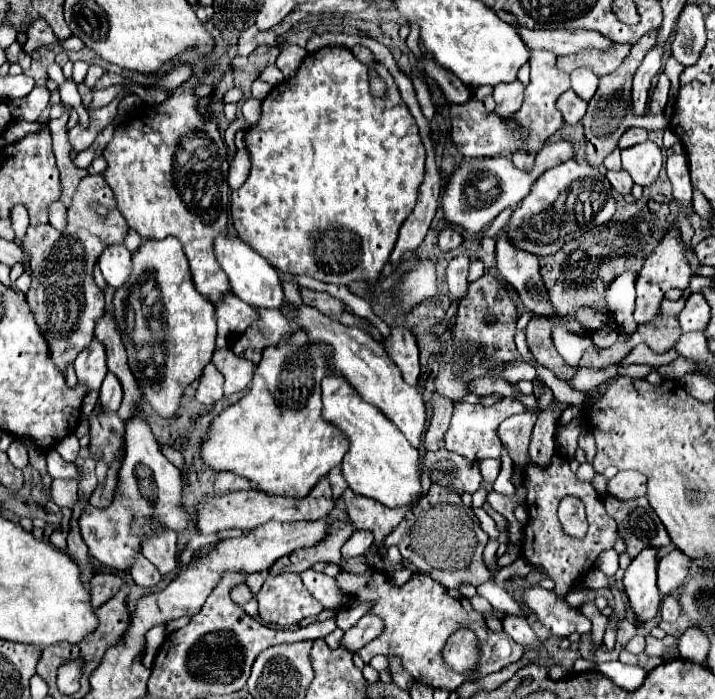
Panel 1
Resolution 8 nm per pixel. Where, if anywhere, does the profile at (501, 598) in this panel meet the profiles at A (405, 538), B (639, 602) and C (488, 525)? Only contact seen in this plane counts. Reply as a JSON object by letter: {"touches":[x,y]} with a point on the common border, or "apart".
{"A":{"touches":[484,582]},"B":"apart","C":"apart"}

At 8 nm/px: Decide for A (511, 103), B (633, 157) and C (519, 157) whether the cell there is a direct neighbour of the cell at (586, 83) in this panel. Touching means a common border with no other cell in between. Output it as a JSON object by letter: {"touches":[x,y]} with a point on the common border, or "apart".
{"A":"apart","B":"apart","C":"apart"}

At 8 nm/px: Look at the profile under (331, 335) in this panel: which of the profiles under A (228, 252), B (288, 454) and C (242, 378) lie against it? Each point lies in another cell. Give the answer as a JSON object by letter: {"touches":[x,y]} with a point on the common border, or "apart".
{"A":{"touches":[283,292]},"B":{"touches":[325,344]},"C":"apart"}

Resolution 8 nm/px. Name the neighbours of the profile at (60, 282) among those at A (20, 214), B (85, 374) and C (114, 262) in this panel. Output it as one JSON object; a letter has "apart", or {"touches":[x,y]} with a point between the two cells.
{"A":{"touches":[24,234]},"B":{"touches":[82,350]},"C":{"touches":[106,248]}}

